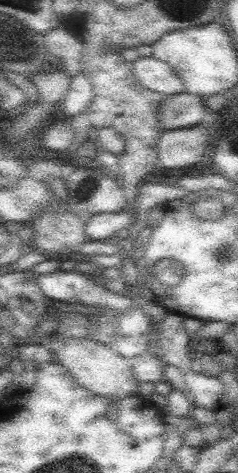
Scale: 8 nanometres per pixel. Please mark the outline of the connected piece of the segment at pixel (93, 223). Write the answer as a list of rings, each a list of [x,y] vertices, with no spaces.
[[[116,212],[116,214],[94,214],[90,218],[84,218],[84,234],[88,242],[92,240],[108,240],[112,234],[116,234],[122,228],[130,228],[134,222],[134,216],[126,212]]]

